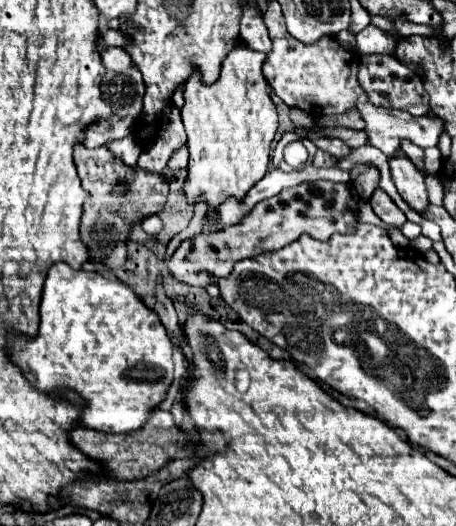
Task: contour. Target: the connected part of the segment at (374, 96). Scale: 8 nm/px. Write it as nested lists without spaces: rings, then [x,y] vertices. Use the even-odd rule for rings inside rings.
[[[356,52],[356,54],[360,58],[360,70],[358,70],[360,86],[364,88],[364,92],[368,94],[368,98],[374,106],[384,106],[390,110],[404,110],[412,116],[428,114],[428,110],[430,110],[428,94],[422,86],[422,80],[418,78],[418,74],[414,74],[412,70],[406,70],[406,66],[402,66],[394,56],[362,54],[362,52]]]

